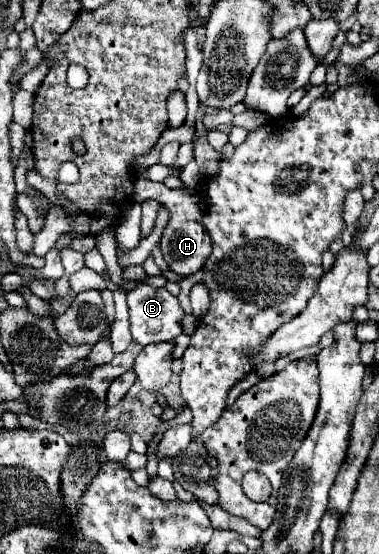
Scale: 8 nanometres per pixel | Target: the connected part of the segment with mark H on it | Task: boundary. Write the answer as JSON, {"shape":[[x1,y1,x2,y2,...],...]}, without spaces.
{"shape":[[136,177,134,195,136,195,134,197,136,201,156,199,170,209,170,221,162,233,162,239,160,239,160,249,164,253,164,259,168,261,172,271,176,271,184,277,196,273,212,253,212,239,208,237,208,231,202,225,204,203,202,203,200,195,196,193,196,189,186,189,186,187,184,189,170,189,164,183,154,183,146,177]]}

